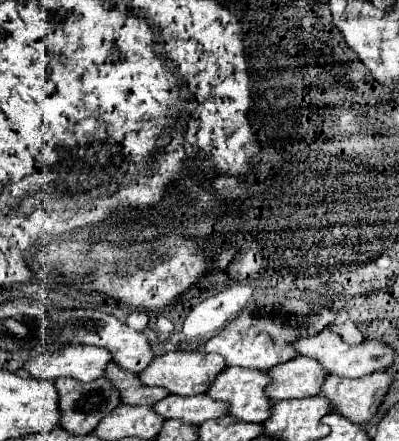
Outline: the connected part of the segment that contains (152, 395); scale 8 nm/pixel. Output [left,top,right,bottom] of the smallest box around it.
[104,362,168,406]

